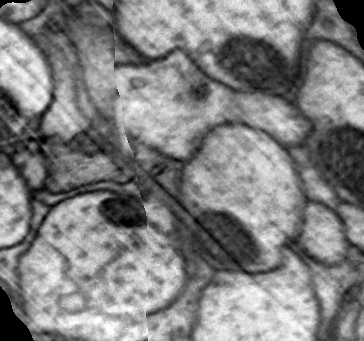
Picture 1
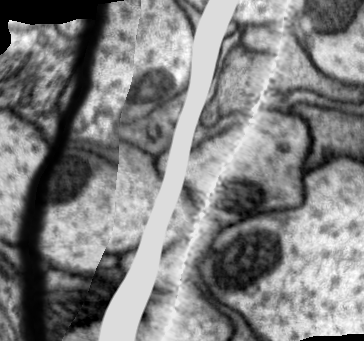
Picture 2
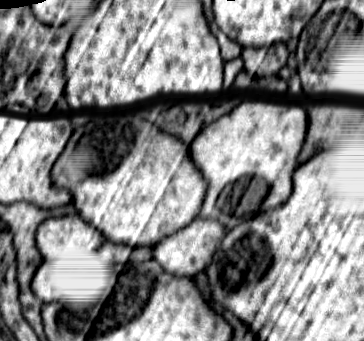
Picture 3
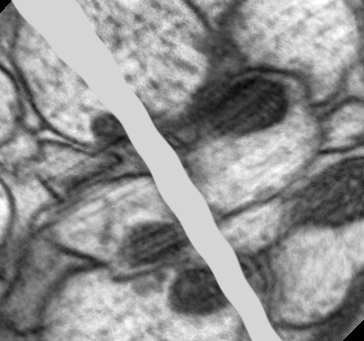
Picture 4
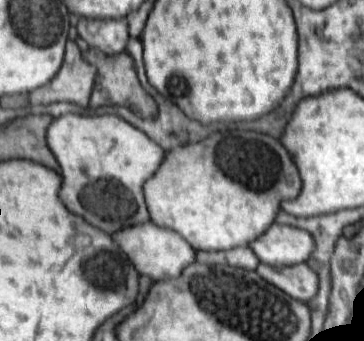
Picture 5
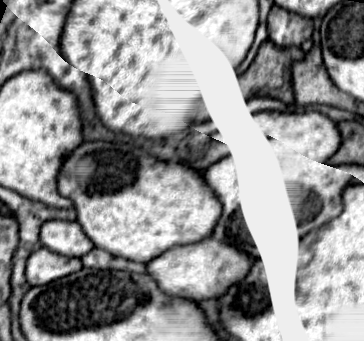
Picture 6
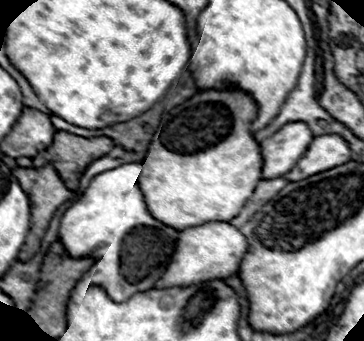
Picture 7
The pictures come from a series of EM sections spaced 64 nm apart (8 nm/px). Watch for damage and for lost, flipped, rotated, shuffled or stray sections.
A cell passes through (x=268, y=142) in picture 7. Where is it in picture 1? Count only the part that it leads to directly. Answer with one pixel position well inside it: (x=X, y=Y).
(x=325, y=235)

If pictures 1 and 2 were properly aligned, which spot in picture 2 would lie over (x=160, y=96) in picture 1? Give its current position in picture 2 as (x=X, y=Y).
(x=255, y=163)

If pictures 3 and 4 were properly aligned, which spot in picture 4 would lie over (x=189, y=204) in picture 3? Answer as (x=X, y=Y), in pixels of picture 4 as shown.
(x=231, y=200)

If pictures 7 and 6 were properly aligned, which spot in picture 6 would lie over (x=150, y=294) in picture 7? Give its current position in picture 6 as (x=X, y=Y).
(x=315, y=233)

